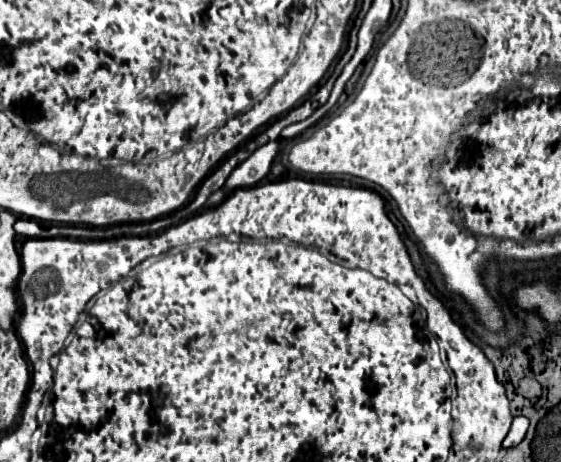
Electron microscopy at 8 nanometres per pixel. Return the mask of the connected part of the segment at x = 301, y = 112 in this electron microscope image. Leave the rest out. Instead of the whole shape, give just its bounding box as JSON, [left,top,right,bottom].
[285,100,313,124]

